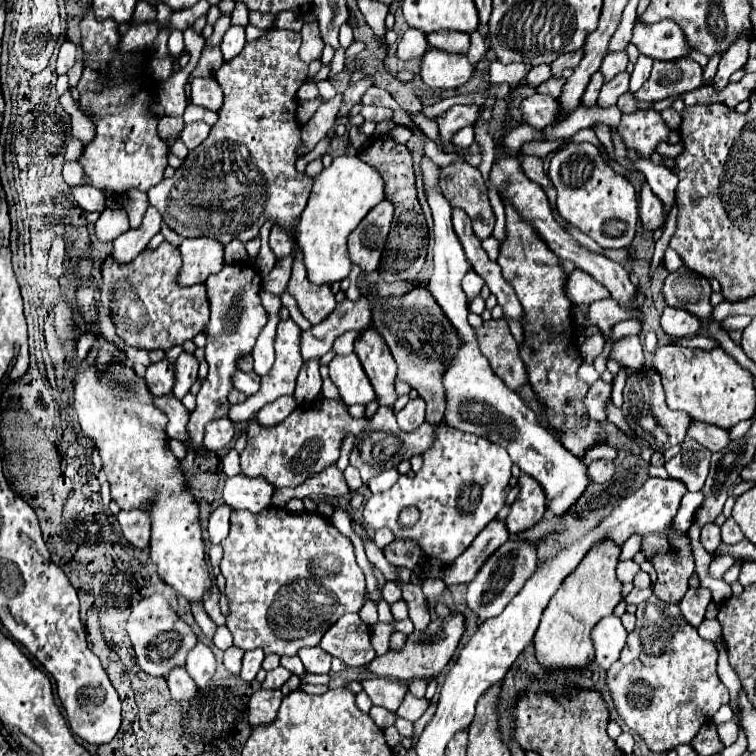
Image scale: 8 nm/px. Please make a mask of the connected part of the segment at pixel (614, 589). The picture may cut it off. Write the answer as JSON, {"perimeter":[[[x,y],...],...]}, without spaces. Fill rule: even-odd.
{"perimeter":[[[595,544],[591,552],[581,560],[579,568],[567,576],[561,588],[551,598],[549,606],[541,616],[541,624],[535,632],[535,658],[547,670],[585,670],[595,660],[591,648],[591,630],[603,618],[613,614],[613,608],[621,600],[621,584],[615,576],[619,558],[615,544]]]}

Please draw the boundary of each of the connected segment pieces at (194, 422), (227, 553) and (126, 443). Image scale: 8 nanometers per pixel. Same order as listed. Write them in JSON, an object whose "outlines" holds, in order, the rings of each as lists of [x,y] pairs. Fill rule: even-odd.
{"outlines":[[[[225,264],[217,274],[211,274],[207,278],[205,288],[207,288],[207,302],[211,310],[209,322],[205,326],[205,336],[207,336],[205,360],[209,364],[209,376],[203,382],[201,390],[197,392],[197,408],[195,412],[191,412],[189,426],[187,426],[193,446],[201,446],[203,428],[207,422],[227,416],[227,410],[229,410],[227,394],[233,390],[231,376],[233,372],[237,372],[235,360],[253,350],[259,332],[267,324],[267,312],[259,300],[261,278],[253,266]]],[[[268,506],[259,514],[247,510],[231,512],[231,532],[221,542],[225,576],[225,598],[229,602],[227,628],[233,634],[233,646],[241,650],[263,648],[265,654],[295,656],[305,646],[317,646],[323,632],[347,612],[359,612],[365,604],[365,576],[355,562],[353,544],[335,526],[325,522],[317,512],[287,512]]],[[[85,362],[77,364],[75,374],[75,410],[79,416],[81,430],[95,442],[99,456],[103,460],[103,472],[111,484],[111,500],[119,504],[121,510],[149,510],[151,516],[151,542],[149,556],[157,566],[157,574],[165,584],[169,584],[175,592],[179,592],[189,602],[201,602],[205,590],[211,584],[211,576],[205,564],[205,548],[201,538],[199,524],[199,506],[197,500],[185,482],[185,476],[179,468],[179,460],[169,450],[169,438],[165,432],[167,416],[159,412],[153,404],[153,396],[147,390],[143,378],[139,378],[127,364],[111,364],[107,372],[103,372],[101,380],[95,376],[95,366],[87,366]]]]}

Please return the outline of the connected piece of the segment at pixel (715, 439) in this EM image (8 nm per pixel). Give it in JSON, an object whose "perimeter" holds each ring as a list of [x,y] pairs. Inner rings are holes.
{"perimeter":[[[691,420],[687,436],[697,440],[711,452],[717,452],[719,448],[725,448],[729,444],[729,432],[723,432],[723,428],[715,428],[713,424],[699,424],[697,420]]]}

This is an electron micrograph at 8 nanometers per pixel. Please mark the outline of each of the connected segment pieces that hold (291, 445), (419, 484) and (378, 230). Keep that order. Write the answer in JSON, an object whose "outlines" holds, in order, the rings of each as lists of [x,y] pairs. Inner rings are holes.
{"outlines":[[[[321,400],[319,408],[309,408],[309,412],[305,412],[303,408],[295,408],[283,422],[271,426],[271,428],[259,428],[259,424],[255,424],[255,420],[249,420],[249,430],[247,430],[247,446],[241,452],[241,472],[249,478],[255,476],[263,476],[269,484],[273,484],[275,488],[283,488],[283,486],[299,486],[303,484],[307,478],[323,472],[325,468],[333,466],[339,458],[339,450],[341,444],[345,440],[347,434],[355,434],[363,430],[365,420],[357,420],[351,418],[347,412],[347,406],[341,400]]],[[[439,426],[431,448],[423,452],[421,470],[413,478],[399,476],[389,490],[373,494],[363,508],[363,524],[375,530],[391,528],[397,538],[417,540],[429,558],[449,564],[469,548],[475,536],[503,508],[511,466],[513,462],[503,446],[475,434]],[[409,506],[415,506],[421,516],[413,528],[403,528],[399,526],[399,512]]],[[[387,200],[379,202],[371,212],[361,220],[355,232],[349,236],[349,258],[363,272],[373,272],[379,266],[379,258],[389,234],[393,208]]]]}

